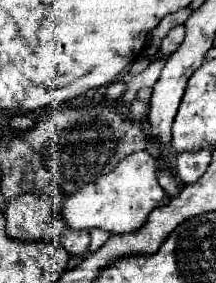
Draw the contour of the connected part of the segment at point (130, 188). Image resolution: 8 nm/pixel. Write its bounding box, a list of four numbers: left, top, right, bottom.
[57,151,167,235]

